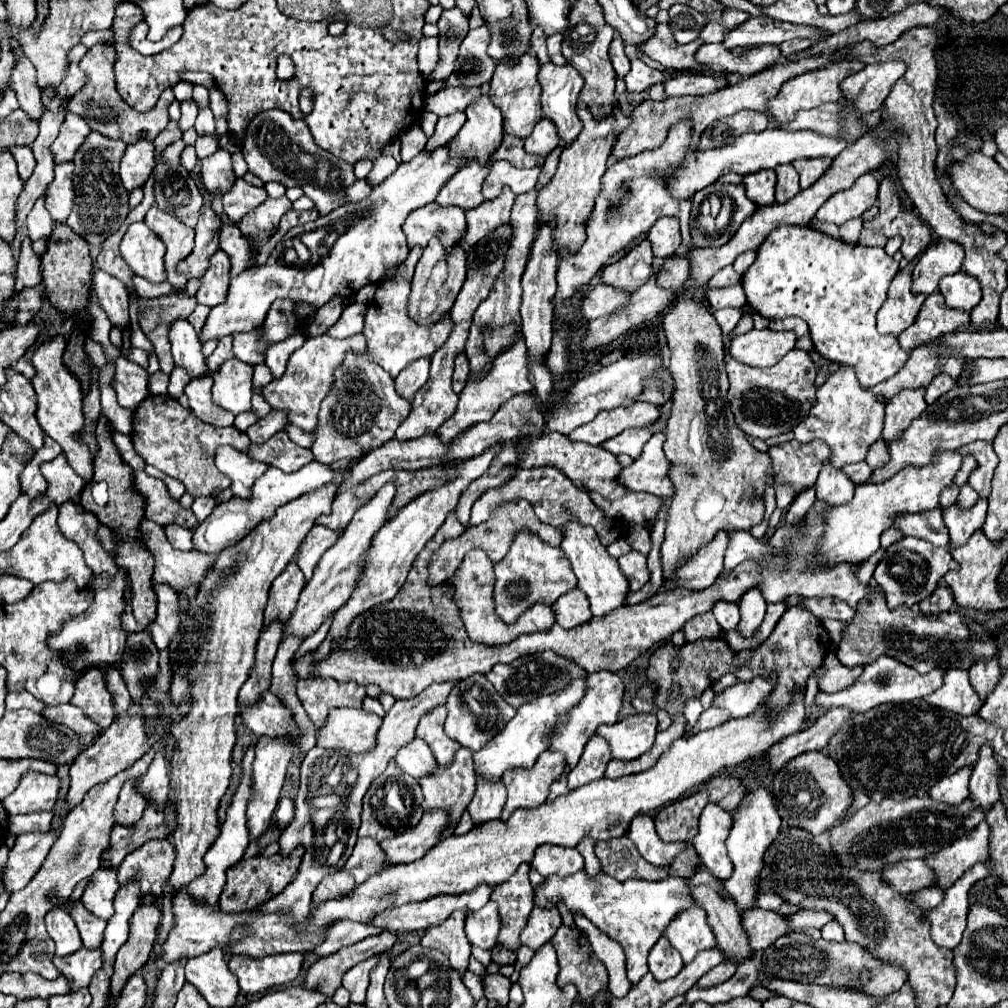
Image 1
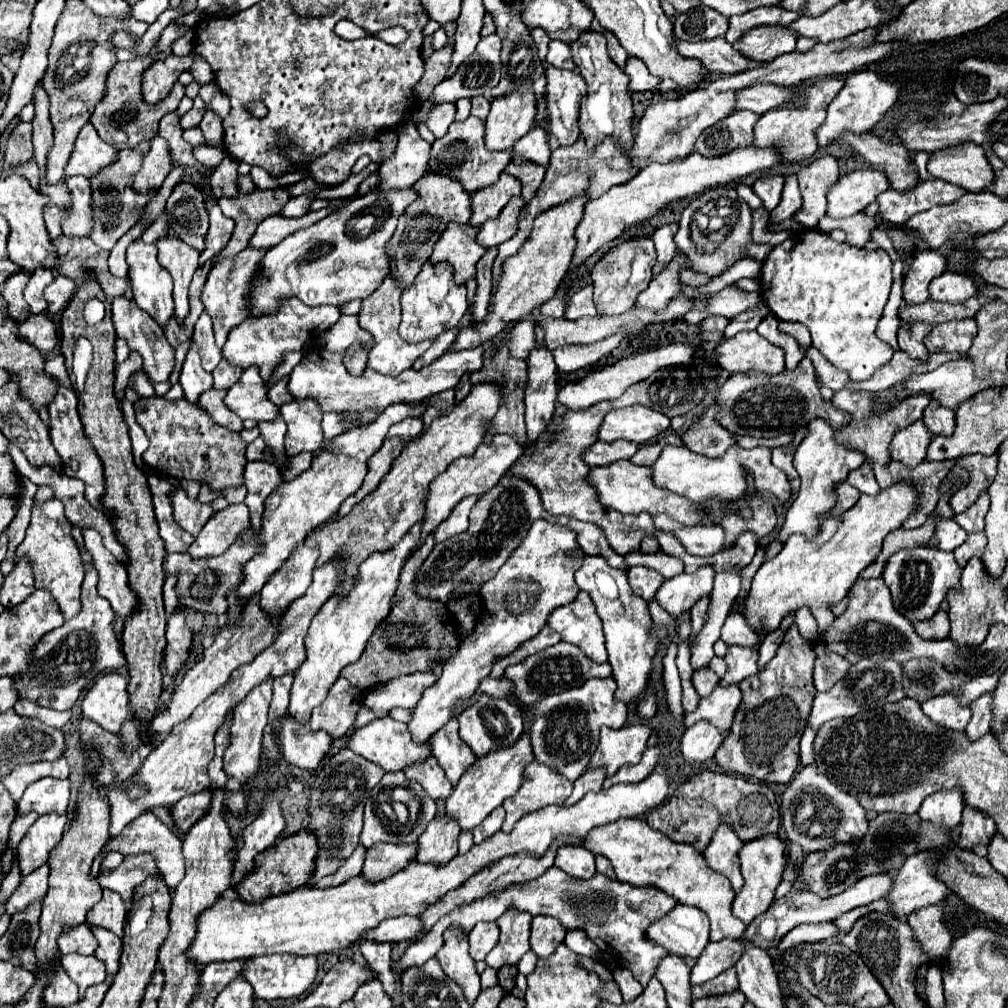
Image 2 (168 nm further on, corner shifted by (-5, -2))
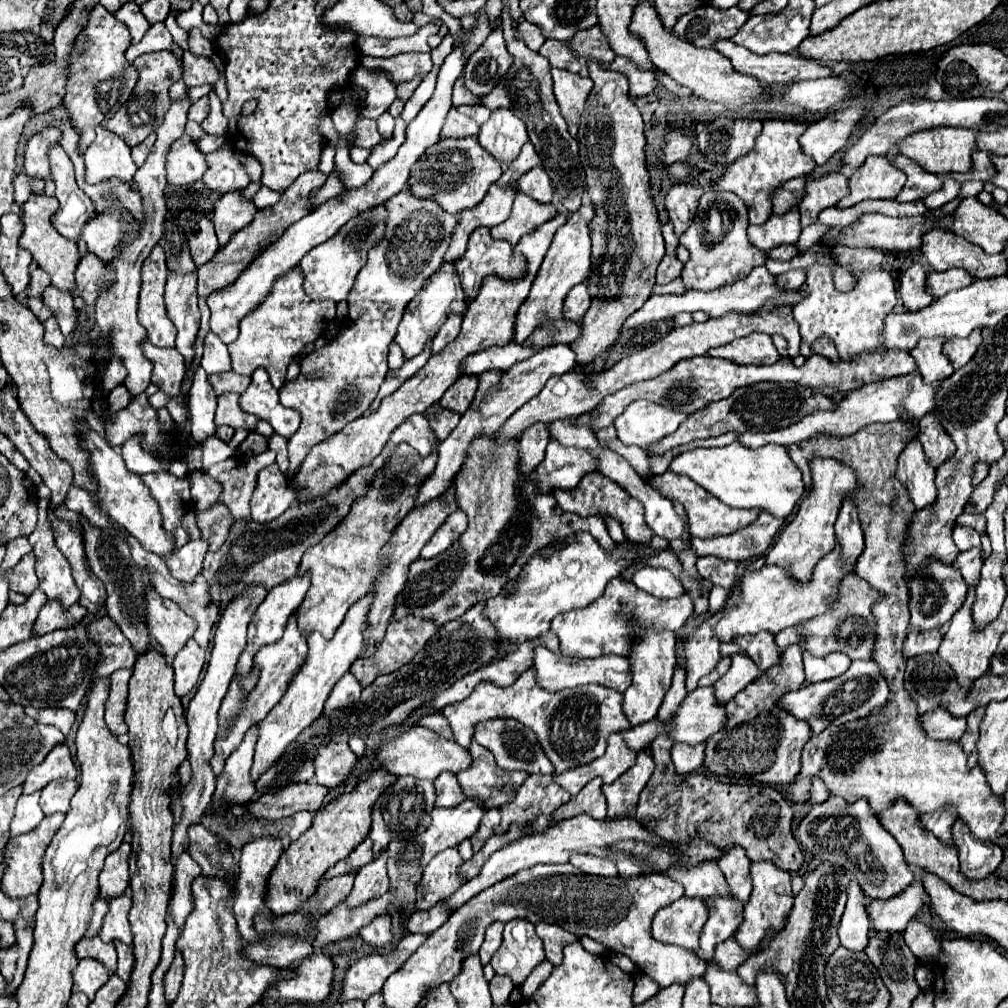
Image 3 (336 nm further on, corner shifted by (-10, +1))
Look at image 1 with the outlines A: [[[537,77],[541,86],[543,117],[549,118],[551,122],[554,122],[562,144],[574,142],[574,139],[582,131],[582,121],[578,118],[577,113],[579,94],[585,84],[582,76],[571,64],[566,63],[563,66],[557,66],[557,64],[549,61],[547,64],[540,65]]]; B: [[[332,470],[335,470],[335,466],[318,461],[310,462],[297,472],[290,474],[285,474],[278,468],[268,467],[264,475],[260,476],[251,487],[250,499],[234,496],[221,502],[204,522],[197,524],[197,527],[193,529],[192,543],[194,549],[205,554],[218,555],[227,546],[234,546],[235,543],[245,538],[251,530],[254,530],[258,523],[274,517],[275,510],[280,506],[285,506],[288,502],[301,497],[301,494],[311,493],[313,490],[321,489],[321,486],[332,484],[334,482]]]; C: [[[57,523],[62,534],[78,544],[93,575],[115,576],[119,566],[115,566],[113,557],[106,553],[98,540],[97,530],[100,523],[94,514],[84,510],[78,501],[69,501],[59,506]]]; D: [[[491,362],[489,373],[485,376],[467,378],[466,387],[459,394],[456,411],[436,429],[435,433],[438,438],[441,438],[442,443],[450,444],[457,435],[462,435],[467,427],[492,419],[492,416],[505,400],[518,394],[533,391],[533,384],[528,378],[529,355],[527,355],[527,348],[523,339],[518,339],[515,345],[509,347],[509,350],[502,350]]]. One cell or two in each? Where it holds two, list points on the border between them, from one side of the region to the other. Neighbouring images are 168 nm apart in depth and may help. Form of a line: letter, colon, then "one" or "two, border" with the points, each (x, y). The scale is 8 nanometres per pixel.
A: one
B: one
C: one
D: one

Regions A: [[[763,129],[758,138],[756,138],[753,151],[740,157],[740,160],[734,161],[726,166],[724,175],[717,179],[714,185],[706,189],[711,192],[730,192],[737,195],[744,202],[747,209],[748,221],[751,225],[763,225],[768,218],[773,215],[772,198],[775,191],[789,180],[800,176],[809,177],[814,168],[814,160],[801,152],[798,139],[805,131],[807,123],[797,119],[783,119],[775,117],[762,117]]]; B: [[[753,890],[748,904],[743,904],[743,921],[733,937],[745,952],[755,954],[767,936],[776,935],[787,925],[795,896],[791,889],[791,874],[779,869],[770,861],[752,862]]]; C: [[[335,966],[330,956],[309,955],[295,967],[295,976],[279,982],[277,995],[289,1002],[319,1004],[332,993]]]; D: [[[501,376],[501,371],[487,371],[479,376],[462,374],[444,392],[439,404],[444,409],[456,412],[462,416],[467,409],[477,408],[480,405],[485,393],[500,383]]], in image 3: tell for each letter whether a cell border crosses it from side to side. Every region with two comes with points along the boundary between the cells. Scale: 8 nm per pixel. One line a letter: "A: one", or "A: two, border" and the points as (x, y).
A: one
B: one
C: one
D: two, border (479, 376), (477, 388), (470, 404), (471, 407)

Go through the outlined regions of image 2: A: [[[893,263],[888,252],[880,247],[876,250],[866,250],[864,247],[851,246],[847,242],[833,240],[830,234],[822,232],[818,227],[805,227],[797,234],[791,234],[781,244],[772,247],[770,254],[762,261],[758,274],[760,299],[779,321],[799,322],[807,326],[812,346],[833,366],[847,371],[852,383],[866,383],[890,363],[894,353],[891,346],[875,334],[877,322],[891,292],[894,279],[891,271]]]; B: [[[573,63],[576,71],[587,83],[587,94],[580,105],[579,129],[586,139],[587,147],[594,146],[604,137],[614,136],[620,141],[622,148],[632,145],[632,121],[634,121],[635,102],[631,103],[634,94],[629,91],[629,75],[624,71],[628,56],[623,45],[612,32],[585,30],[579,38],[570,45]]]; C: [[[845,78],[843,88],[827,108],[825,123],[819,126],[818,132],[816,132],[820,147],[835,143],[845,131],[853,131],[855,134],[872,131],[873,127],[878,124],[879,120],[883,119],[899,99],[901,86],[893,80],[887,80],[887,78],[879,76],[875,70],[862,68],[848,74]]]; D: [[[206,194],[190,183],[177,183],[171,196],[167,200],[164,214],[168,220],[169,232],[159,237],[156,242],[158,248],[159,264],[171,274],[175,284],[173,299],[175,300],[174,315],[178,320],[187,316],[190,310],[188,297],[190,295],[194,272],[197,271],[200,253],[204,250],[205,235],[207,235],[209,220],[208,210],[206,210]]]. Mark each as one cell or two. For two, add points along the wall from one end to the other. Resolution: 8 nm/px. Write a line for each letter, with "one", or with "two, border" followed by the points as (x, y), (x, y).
A: one
B: two, border (603, 31), (602, 33), (606, 37), (608, 55), (623, 69)
C: one
D: two, border (169, 232), (177, 235), (199, 253)

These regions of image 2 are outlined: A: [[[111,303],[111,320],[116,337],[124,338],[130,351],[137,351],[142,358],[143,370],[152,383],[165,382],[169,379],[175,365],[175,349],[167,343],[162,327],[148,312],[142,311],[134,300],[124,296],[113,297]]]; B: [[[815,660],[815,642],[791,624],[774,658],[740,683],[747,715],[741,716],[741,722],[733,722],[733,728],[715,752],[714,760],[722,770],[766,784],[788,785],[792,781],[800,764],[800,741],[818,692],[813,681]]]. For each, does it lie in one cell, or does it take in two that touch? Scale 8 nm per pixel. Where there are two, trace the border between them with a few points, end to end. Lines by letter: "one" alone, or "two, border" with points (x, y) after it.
A: one
B: one

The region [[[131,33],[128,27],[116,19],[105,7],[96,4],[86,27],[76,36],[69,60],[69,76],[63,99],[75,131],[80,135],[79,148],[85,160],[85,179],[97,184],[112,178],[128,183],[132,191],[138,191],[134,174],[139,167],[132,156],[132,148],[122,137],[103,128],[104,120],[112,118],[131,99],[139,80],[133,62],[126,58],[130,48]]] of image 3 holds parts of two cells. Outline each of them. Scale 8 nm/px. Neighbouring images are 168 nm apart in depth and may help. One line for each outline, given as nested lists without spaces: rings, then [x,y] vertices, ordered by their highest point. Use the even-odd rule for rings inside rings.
[[[96,4],[86,27],[76,36],[70,55],[69,76],[63,99],[63,105],[71,117],[70,123],[80,135],[81,151],[93,143],[96,137],[95,127],[112,118],[121,106],[131,99],[139,80],[139,73],[133,62],[126,58],[130,44],[131,33],[128,27],[118,21],[105,7]]]
[[[102,125],[95,127],[95,130],[93,143],[83,151],[87,183],[93,185],[116,178],[128,183],[132,191],[138,191],[134,174],[139,167],[133,160],[132,148],[122,137]]]

